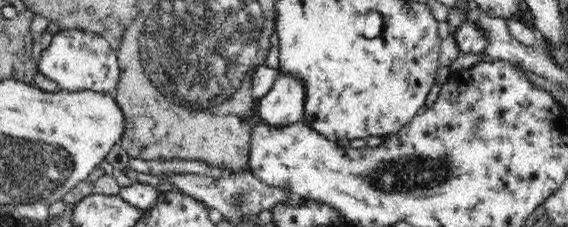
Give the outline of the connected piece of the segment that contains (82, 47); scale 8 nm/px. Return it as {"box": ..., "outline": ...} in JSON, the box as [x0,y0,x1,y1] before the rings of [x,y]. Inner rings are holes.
{"box":[37,29,121,93],"outline":[[[79,29],[60,30],[53,35],[48,48],[41,51],[37,67],[41,75],[54,81],[60,89],[72,92],[90,90],[114,93],[121,75],[117,54],[109,41],[98,34]]]}

